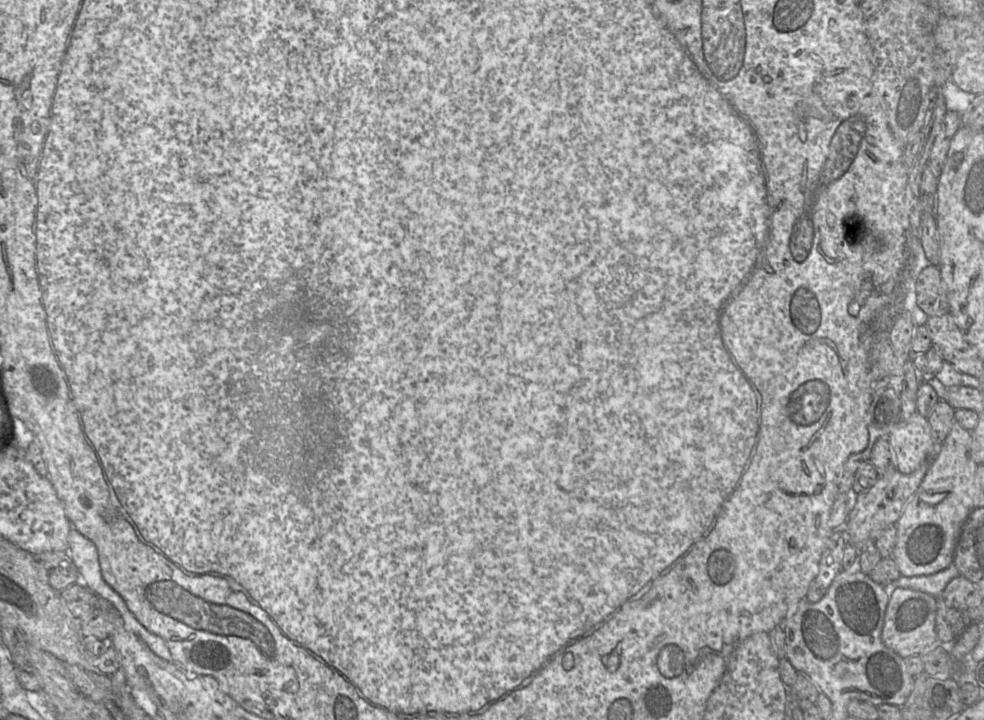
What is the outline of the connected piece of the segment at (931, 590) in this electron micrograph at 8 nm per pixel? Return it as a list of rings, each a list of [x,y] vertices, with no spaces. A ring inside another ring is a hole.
[[[951,564],[946,569],[930,575],[912,577],[901,575],[897,580],[888,583],[885,587],[888,589],[896,587],[912,589],[937,598],[945,589],[946,585],[958,575],[959,572],[957,568],[954,564]]]

